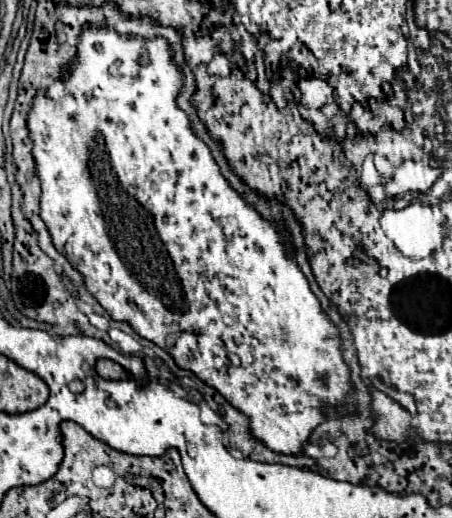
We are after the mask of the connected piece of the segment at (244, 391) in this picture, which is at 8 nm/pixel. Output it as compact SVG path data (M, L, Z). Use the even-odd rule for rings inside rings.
M85 28L85 32L81 34L81 44L79 44L79 50L77 50L77 58L79 58L79 62L77 62L75 70L73 70L71 76L65 78L65 82L63 82L63 84L65 84L65 96L55 102L55 100L47 98L45 94L37 94L37 100L33 102L33 112L29 112L29 132L31 132L31 136L33 136L33 158L37 160L37 174L39 174L41 190L43 190L43 192L41 192L41 218L45 220L45 224L47 224L47 228L49 228L49 232L51 232L51 238L53 238L55 248L57 248L61 254L65 254L67 260L85 276L85 286L87 286L87 290L97 298L97 302L107 310L107 314L109 314L113 320L129 322L129 324L133 326L133 330L135 330L139 336L143 336L143 338L155 342L157 346L161 346L163 350L167 350L167 352L175 358L175 362L177 362L181 368L187 368L187 370L195 372L201 380L205 380L209 386L213 386L215 390L219 390L235 408L239 408L243 414L249 416L251 432L253 432L255 438L259 438L265 446L269 446L269 448L275 450L275 452L283 452L283 454L297 454L297 452L301 452L301 450L303 450L303 444L307 442L307 438L309 438L309 434L311 434L311 430L313 430L319 422L323 422L323 418L325 418L323 412L321 412L321 406L323 406L323 404L341 404L341 402L345 402L345 400L347 400L349 404L353 404L353 398L351 398L351 384L349 384L349 368L345 366L345 362L343 362L343 358L341 358L341 342L339 342L339 338L337 338L337 330L331 326L329 318L321 312L321 304L319 304L319 300L315 298L315 294L311 292L305 274L299 270L299 266L295 264L293 256L289 256L289 250L287 250L287 246L283 244L283 228L277 226L277 224L271 224L271 222L263 220L251 206L247 206L247 202L245 202L245 200L225 182L225 178L221 176L219 166L215 164L215 160L213 160L213 156L211 156L211 152L209 152L209 148L207 148L207 146L193 134L193 130L189 128L189 118L187 118L185 112L179 110L177 104L175 104L175 96L179 94L183 76L181 76L181 72L177 70L177 66L175 66L175 62L173 62L173 58L171 58L171 48L169 48L169 44L167 44L165 40L161 40L161 38L155 38L155 40L139 40L139 38L133 38L133 36L119 36L119 34L115 34L115 32L111 32L111 30L105 30L105 28L101 28L101 30ZM141 54L147 54L147 56L151 58L151 62L149 62L147 66L139 66L139 64L137 64L137 56L141 56Z

